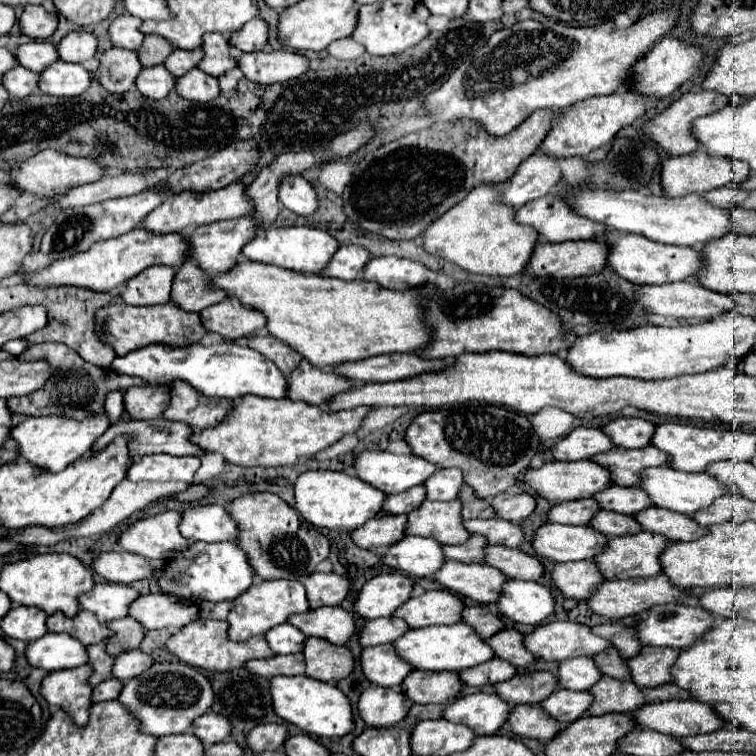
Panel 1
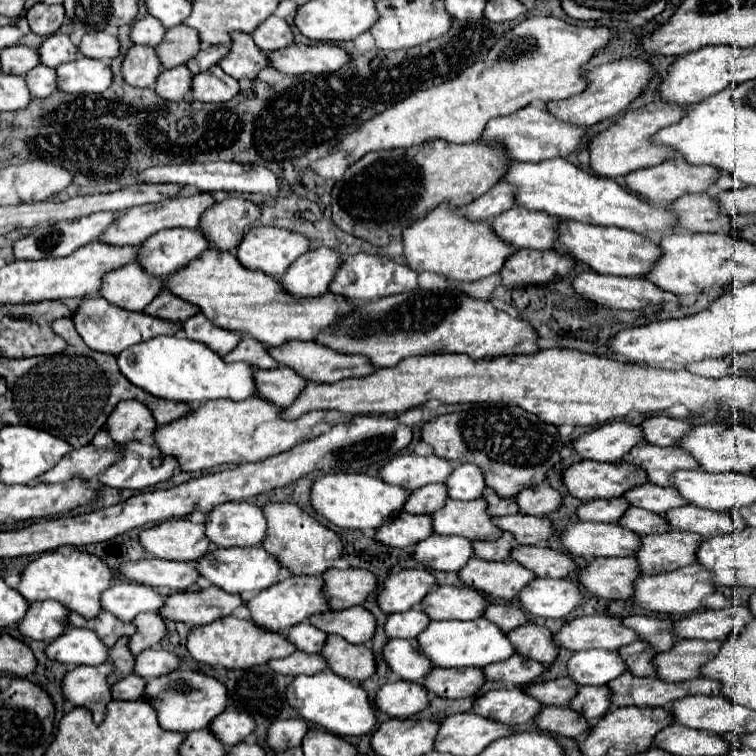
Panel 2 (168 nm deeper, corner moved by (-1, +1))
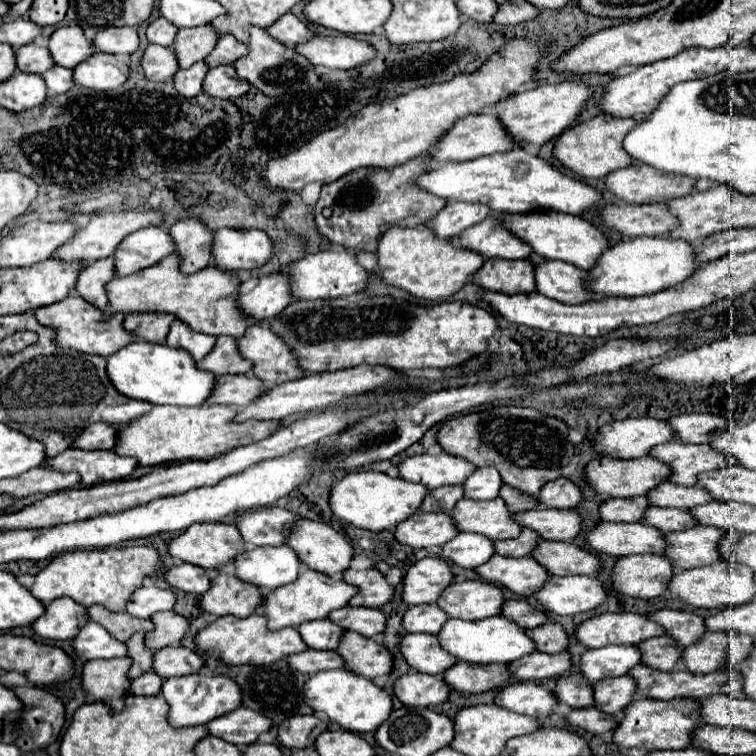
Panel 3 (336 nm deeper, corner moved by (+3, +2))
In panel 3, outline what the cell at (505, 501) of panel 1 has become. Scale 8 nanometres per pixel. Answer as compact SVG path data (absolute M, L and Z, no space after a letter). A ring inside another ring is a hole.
M560 477L560 479L554 479L552 483L544 485L536 499L540 499L542 507L572 509L572 507L576 507L580 503L582 493L572 481L568 481L566 477Z

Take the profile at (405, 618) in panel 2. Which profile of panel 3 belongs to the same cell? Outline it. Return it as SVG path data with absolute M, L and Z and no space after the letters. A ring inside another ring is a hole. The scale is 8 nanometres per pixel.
M436 603L414 605L406 609L402 617L402 627L408 633L438 633L446 619L448 615Z

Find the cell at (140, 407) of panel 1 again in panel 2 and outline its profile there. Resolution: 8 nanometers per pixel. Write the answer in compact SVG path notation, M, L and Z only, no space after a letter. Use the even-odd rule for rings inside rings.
M138 400L120 402L106 420L106 430L118 444L132 440L148 442L152 438L152 428L156 428L152 412L148 414L148 408L144 408Z

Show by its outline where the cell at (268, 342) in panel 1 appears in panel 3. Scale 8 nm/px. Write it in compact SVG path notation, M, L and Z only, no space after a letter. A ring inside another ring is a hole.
M220 335L216 341L216 347L202 359L198 361L198 367L212 371L214 375L226 375L226 373L250 373L252 363L236 351L236 339Z

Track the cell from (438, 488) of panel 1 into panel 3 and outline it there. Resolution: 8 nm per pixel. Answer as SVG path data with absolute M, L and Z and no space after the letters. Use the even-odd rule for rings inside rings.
M480 467L462 483L462 487L464 487L464 497L496 499L498 489L502 487L500 473L496 471L496 467Z

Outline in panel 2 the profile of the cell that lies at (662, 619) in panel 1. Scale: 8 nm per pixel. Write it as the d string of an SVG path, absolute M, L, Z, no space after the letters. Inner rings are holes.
M730 606L722 610L702 610L676 622L678 638L700 638L700 640L726 640L740 634L754 616L748 606Z

